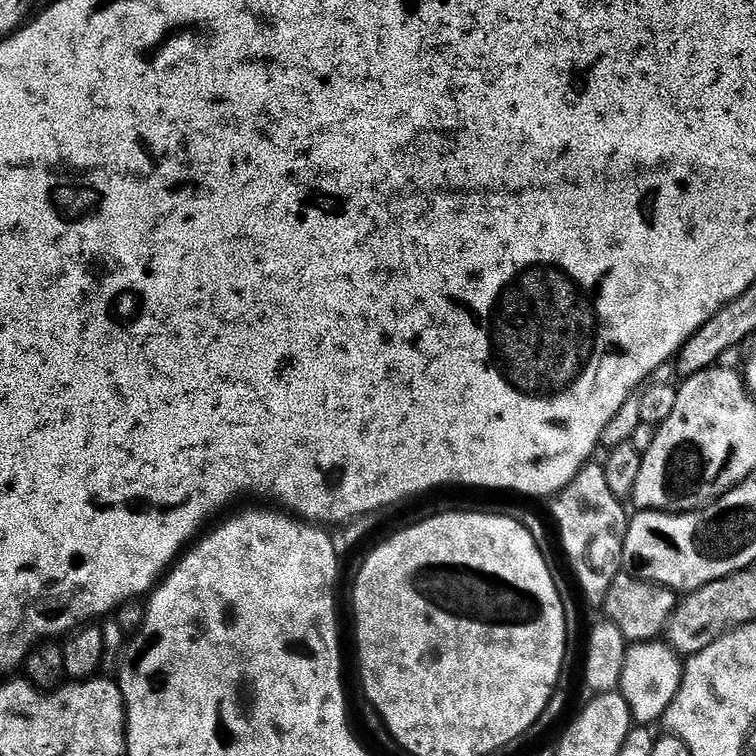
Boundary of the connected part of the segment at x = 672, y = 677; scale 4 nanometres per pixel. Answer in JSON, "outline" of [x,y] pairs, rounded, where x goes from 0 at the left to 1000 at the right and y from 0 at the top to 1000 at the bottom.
{"outline":[[[848,848],[837,851],[825,868],[824,892],[820,893],[820,918],[833,929],[843,956],[857,960],[878,947],[890,931],[905,899],[905,876],[885,851]]]}

